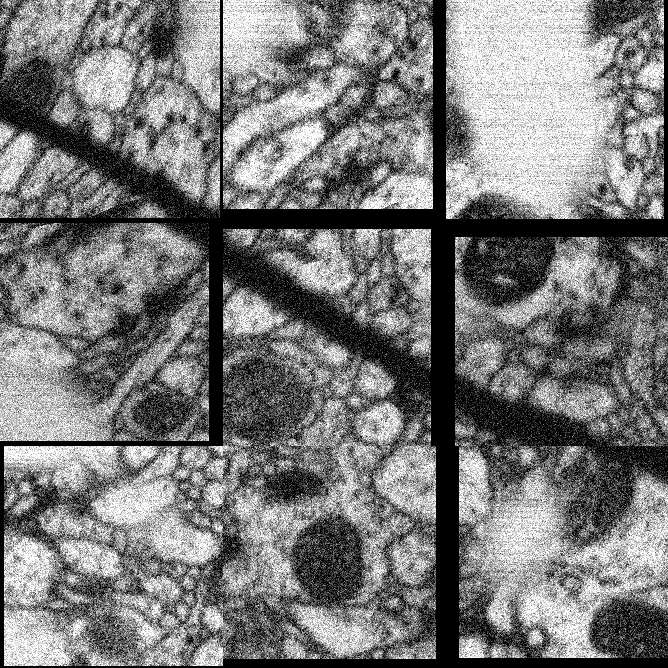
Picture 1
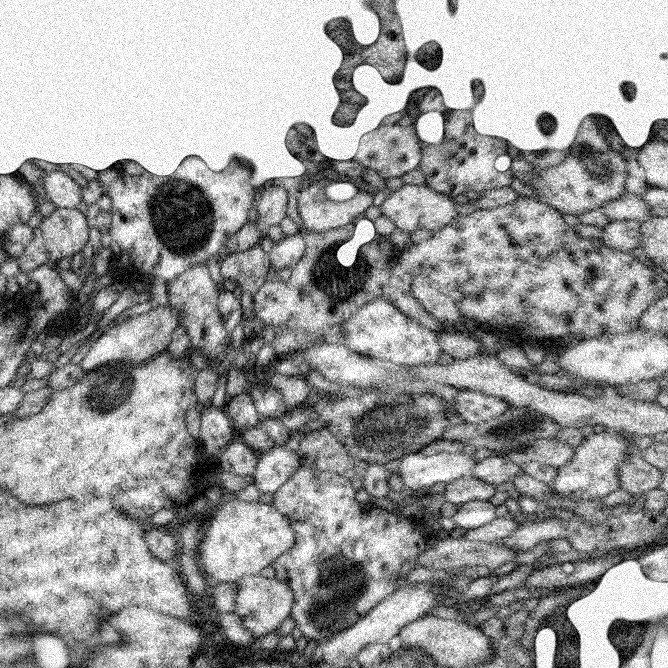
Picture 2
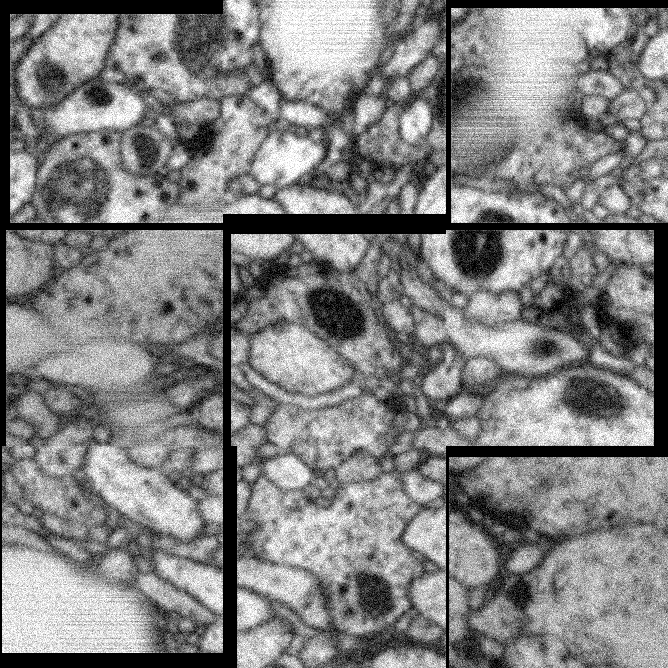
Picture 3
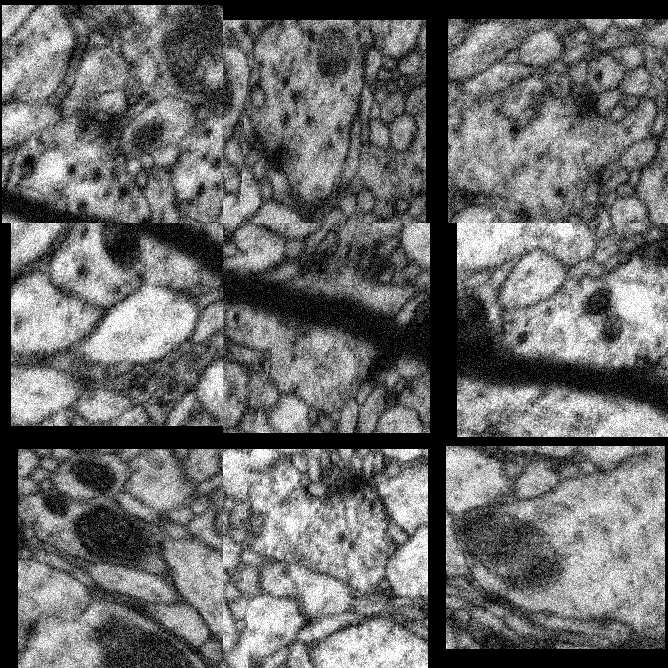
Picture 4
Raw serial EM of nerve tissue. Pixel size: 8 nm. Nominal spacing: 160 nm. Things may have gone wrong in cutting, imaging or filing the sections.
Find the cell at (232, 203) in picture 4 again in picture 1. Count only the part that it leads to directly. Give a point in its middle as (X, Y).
(269, 162)

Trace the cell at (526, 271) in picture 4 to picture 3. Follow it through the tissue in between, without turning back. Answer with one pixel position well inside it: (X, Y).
(482, 307)

